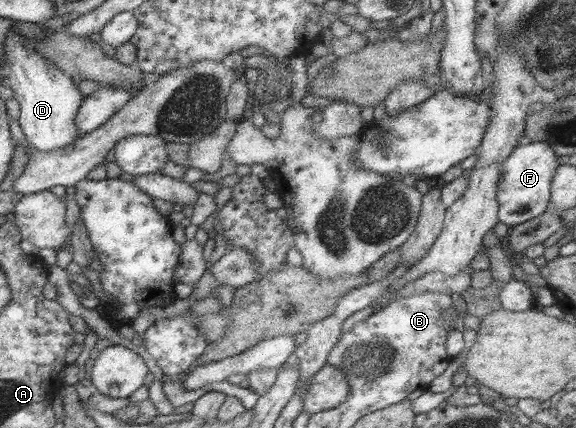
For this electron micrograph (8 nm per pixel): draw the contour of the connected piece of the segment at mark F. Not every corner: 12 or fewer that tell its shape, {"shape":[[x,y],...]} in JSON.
{"shape":[[519,145],[498,180],[499,221],[508,227],[548,208],[558,154]]}

